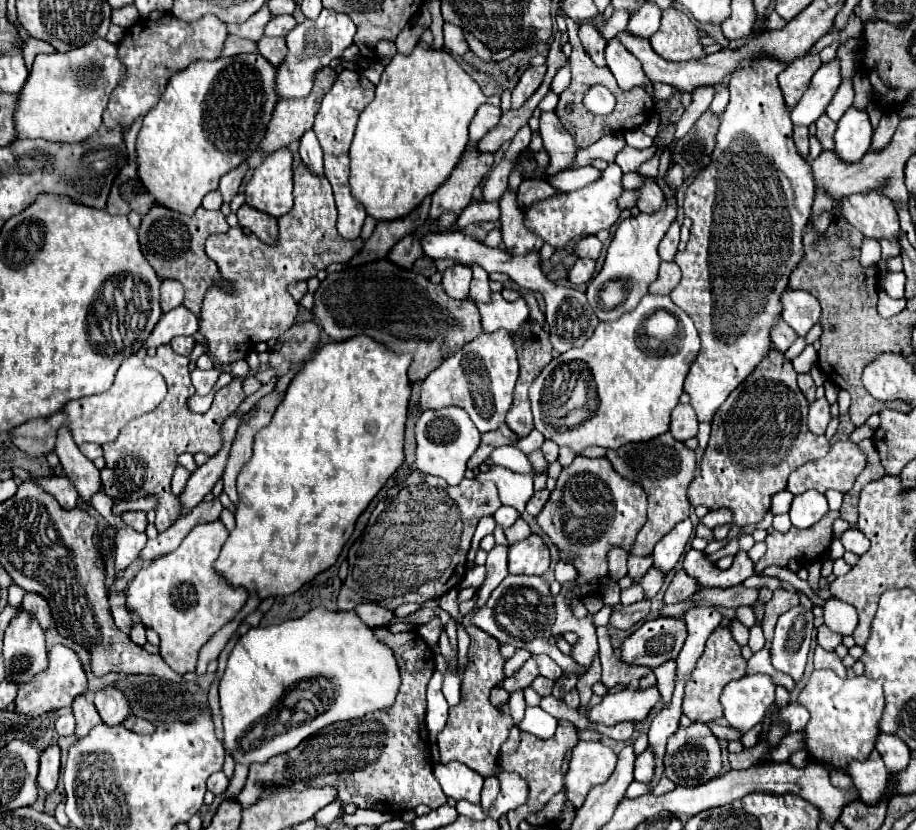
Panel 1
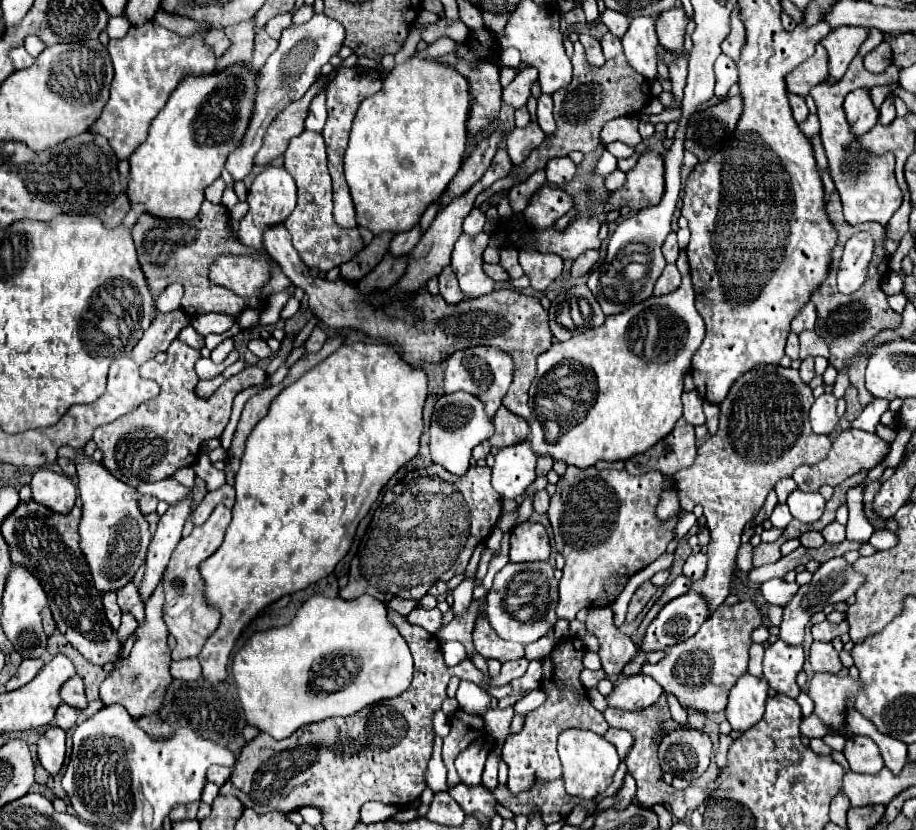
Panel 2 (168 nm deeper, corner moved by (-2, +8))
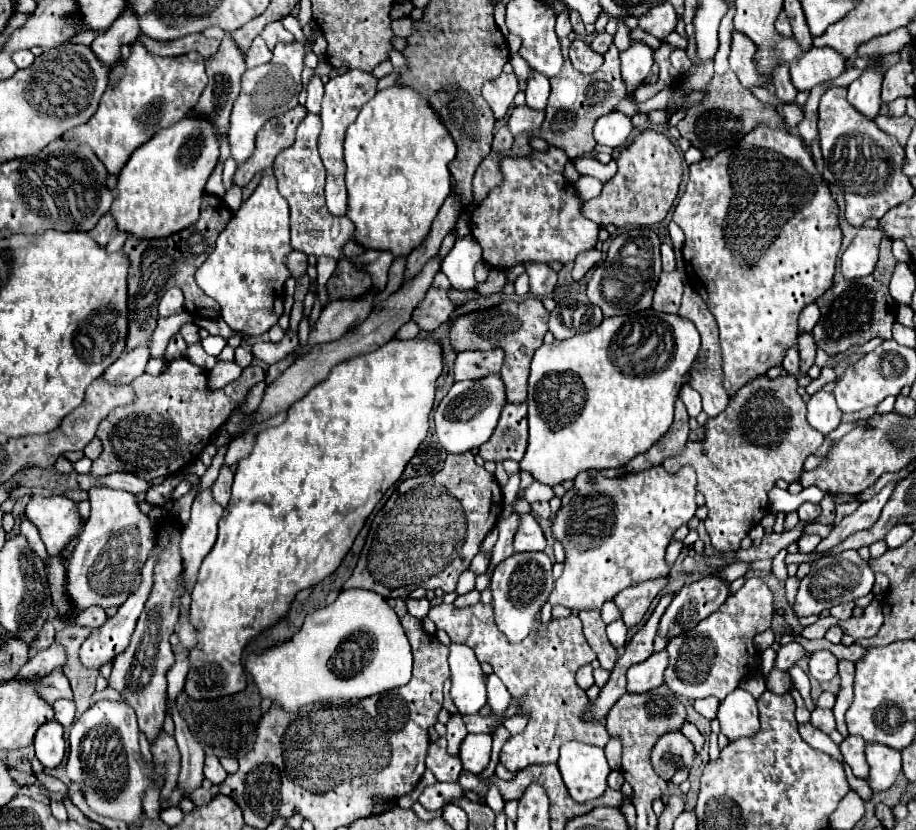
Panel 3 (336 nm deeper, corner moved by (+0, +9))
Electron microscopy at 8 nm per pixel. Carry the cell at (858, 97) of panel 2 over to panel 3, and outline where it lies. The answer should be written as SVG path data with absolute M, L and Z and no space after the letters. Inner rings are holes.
M879 56L869 58L869 66L863 74L849 84L847 100L867 118L875 118L881 108L881 72L875 70Z

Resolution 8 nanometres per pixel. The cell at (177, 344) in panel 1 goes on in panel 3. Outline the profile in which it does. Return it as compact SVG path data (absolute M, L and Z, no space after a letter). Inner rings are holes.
M187 322L181 326L181 336L187 344L195 344L199 342L199 326L193 324L193 322Z

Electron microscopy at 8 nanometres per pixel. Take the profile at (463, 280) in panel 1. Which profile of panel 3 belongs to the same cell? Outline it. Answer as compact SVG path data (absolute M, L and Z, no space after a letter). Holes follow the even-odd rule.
M437 272L431 288L427 290L425 298L421 300L421 304L413 310L413 322L417 322L417 326L425 332L433 332L435 328L439 328L443 322L447 322L447 318L451 316L451 312L455 310L453 302L447 296L449 290L449 280L445 278L445 274Z

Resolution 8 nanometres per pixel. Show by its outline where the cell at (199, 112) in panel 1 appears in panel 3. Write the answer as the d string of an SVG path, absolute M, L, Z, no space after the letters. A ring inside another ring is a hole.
M189 114L137 148L117 174L115 202L111 206L115 228L139 240L153 240L195 224L207 178L219 160L219 138L209 120Z

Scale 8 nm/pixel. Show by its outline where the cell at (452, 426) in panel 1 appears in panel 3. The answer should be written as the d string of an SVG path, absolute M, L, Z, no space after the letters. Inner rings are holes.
M489 374L487 378L481 378L481 380L455 382L449 394L437 406L433 416L439 444L449 454L461 454L461 452L479 448L491 438L505 404L507 404L507 396L505 396L505 386L499 374Z

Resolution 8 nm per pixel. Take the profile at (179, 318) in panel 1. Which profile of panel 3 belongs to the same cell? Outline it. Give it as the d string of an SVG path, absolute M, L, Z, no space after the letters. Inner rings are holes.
M145 344L145 346L139 346L137 350L123 354L117 362L113 362L103 372L103 380L109 382L109 384L115 384L115 386L131 384L133 378L143 374L147 360L149 360L149 350L147 350L147 344Z

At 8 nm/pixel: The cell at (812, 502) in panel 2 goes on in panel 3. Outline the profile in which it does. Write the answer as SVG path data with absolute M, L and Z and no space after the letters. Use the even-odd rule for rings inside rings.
M805 502L797 512L799 512L799 518L801 518L803 522L811 522L811 520L815 520L815 518L819 516L821 508L819 508L819 504L809 504L809 502Z

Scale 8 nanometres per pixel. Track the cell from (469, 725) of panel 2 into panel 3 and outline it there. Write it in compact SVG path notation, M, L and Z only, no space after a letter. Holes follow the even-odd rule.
M439 738L439 740L429 744L425 764L435 774L435 778L439 782L455 782L459 778L459 772L463 770L461 760L459 758L451 758L447 754L445 738Z

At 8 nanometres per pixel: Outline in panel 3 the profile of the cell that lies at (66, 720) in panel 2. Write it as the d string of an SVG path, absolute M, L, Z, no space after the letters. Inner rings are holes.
M57 700L53 704L53 712L55 712L55 720L67 728L75 720L75 702L73 700Z

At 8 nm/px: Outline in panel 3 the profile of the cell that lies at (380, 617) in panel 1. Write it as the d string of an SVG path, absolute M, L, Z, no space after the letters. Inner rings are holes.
M421 598L421 600L407 600L407 610L409 610L409 614L413 614L413 616L419 618L419 620L423 620L423 618L427 616L429 608L431 608L431 602L429 602L427 598Z

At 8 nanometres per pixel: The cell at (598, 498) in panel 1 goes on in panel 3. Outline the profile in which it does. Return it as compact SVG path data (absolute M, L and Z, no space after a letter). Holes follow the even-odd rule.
M653 466L643 472L631 472L619 478L605 478L601 472L581 472L573 480L573 488L561 498L561 510L553 520L553 536L565 548L565 570L555 580L549 594L551 606L561 604L569 610L599 610L603 602L613 600L621 590L645 580L669 574L665 550L675 530L687 524L697 510L695 504L695 470L681 468L669 474L663 466Z

